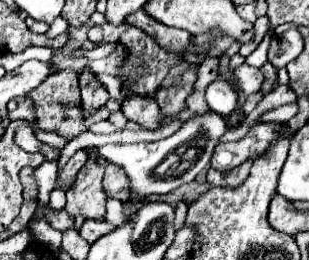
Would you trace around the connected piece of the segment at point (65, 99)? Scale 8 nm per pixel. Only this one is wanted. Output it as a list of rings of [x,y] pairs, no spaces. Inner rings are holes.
[[[65,69],[50,75],[47,81],[43,81],[35,91],[29,93],[29,97],[39,107],[37,115],[41,117],[41,127],[53,121],[57,129],[57,121],[61,121],[69,109],[79,107],[81,91],[75,71]],[[49,101],[53,101],[53,109],[49,109]]]

